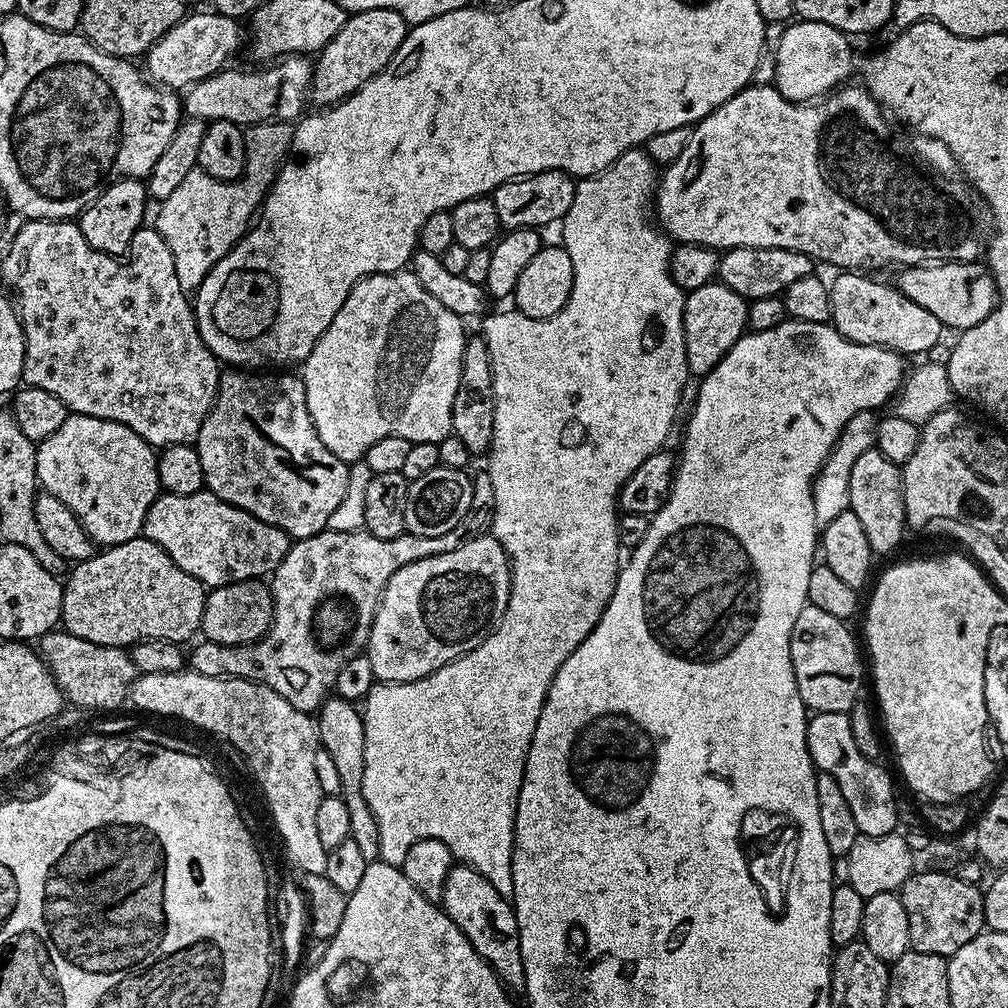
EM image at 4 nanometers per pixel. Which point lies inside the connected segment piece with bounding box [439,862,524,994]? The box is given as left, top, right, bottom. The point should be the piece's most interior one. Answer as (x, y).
(488, 921)

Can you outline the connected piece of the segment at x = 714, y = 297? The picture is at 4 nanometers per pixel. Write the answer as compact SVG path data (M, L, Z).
M713 282L698 286L698 290L684 297L684 337L686 338L686 362L693 377L702 378L745 335L748 328L749 301L742 294L730 290L730 286Z

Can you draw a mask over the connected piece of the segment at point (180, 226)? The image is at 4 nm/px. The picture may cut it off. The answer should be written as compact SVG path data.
M288 122L251 125L250 135L246 140L248 157L244 163L244 175L240 179L231 182L219 180L206 174L197 166L190 174L186 174L182 186L178 186L178 190L174 190L174 194L170 194L170 198L166 198L159 205L160 213L156 216L154 227L162 234L166 246L170 246L170 254L174 254L174 270L178 274L178 286L182 286L184 292L195 293L206 278L206 274L210 274L213 266L244 237L250 227L250 221L257 215L260 205L264 203L264 195L276 181L276 174L281 164L285 163L289 155L293 131L293 125Z

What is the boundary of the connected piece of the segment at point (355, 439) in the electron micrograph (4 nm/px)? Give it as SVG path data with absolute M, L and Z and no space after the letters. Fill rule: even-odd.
M410 270L383 272L359 280L342 302L342 310L334 314L334 322L302 362L306 406L326 450L352 465L363 461L366 450L387 436L406 438L411 444L439 444L442 438L452 435L452 411L466 339L464 324L442 302L430 298Z

